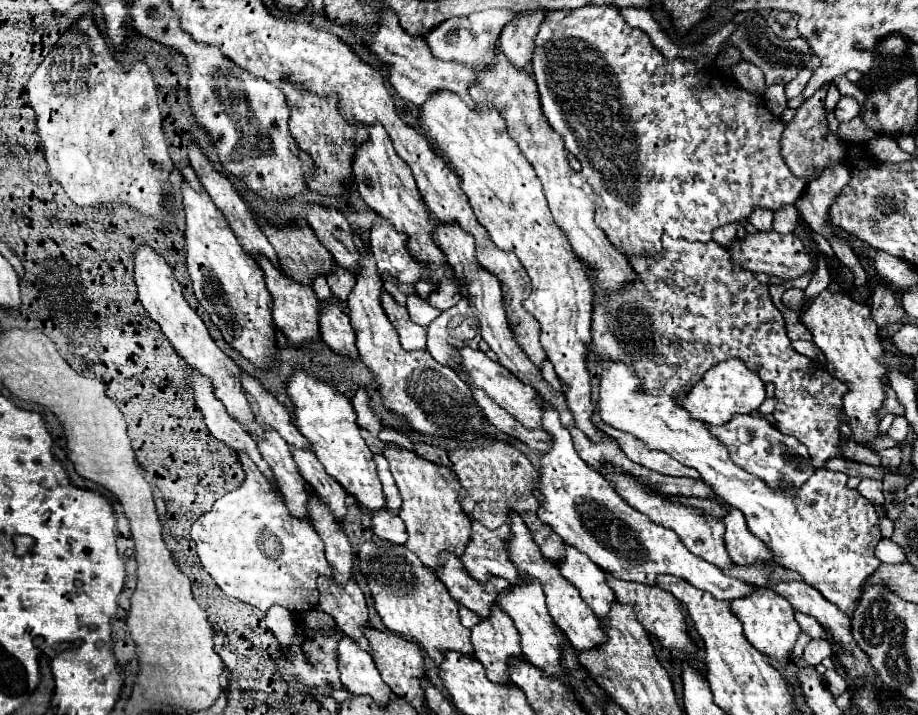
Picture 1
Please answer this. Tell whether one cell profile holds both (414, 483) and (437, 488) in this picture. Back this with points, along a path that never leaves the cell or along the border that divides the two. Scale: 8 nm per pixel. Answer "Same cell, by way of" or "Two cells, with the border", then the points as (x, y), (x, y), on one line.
Same cell, by way of (426, 488)

